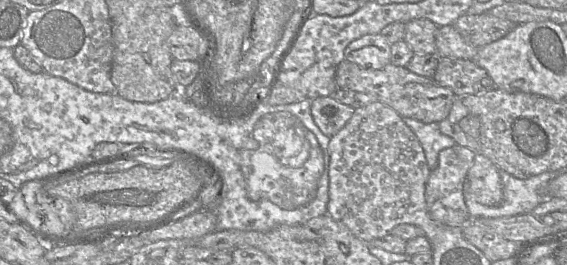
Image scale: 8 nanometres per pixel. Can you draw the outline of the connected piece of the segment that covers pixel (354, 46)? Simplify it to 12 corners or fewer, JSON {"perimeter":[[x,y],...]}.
{"perimeter":[[381,33],[346,47],[344,57],[363,68],[382,69],[391,44]]}

